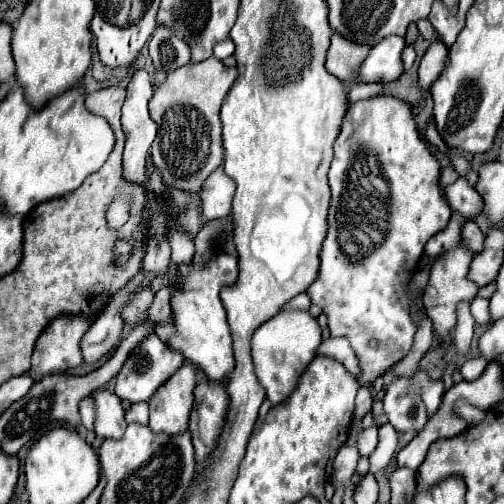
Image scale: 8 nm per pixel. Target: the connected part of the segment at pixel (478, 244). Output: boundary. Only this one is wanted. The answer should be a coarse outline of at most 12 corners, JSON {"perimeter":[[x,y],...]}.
{"perimeter":[[465,221],[461,243],[471,251],[483,251],[485,237],[475,221]]}

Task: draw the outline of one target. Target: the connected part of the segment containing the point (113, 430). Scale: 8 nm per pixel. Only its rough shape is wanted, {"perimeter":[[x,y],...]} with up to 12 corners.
{"perimeter":[[95,391],[95,433],[121,439],[127,429],[123,401]]}

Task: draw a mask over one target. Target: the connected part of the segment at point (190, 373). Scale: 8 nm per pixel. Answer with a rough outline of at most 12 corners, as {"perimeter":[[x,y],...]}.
{"perimeter":[[185,363],[149,401],[151,431],[187,431],[197,373]]}

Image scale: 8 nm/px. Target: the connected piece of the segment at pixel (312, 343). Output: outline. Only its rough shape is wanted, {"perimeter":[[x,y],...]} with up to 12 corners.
{"perimeter":[[279,311],[251,339],[255,373],[277,405],[317,355],[309,311]]}

